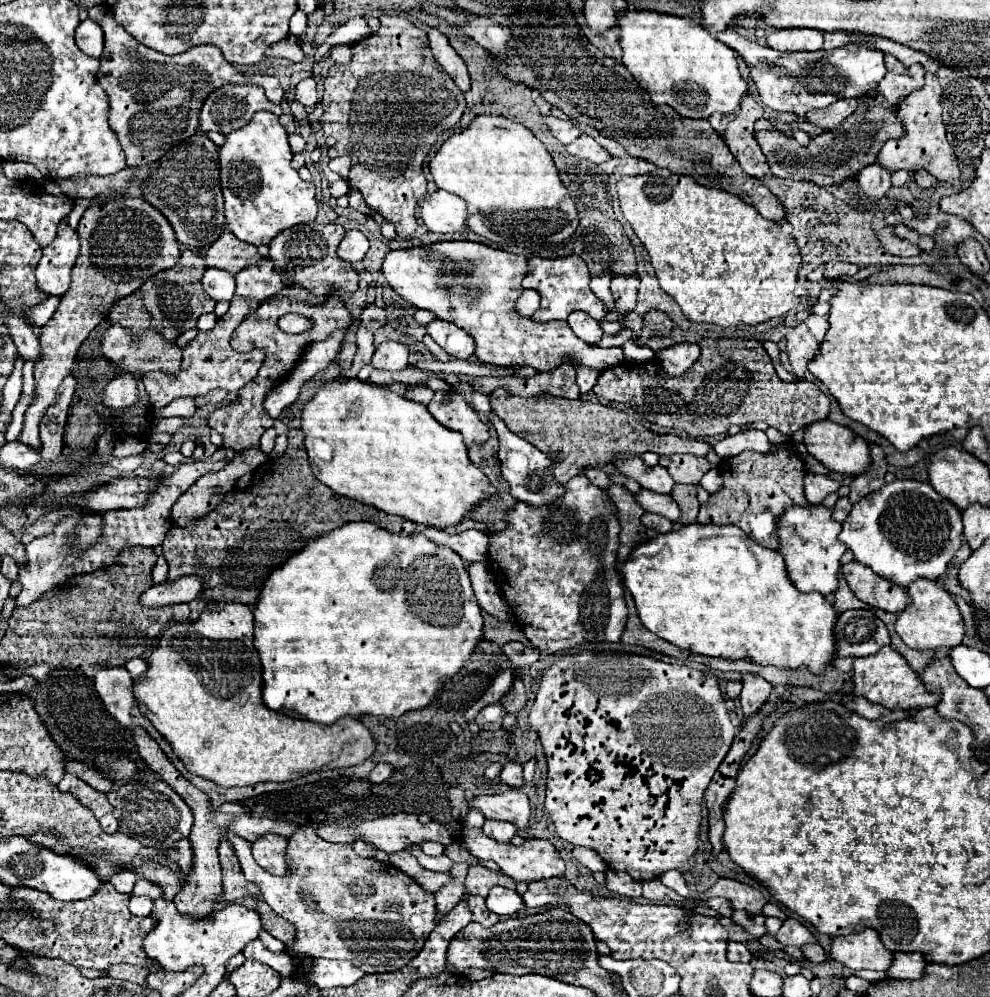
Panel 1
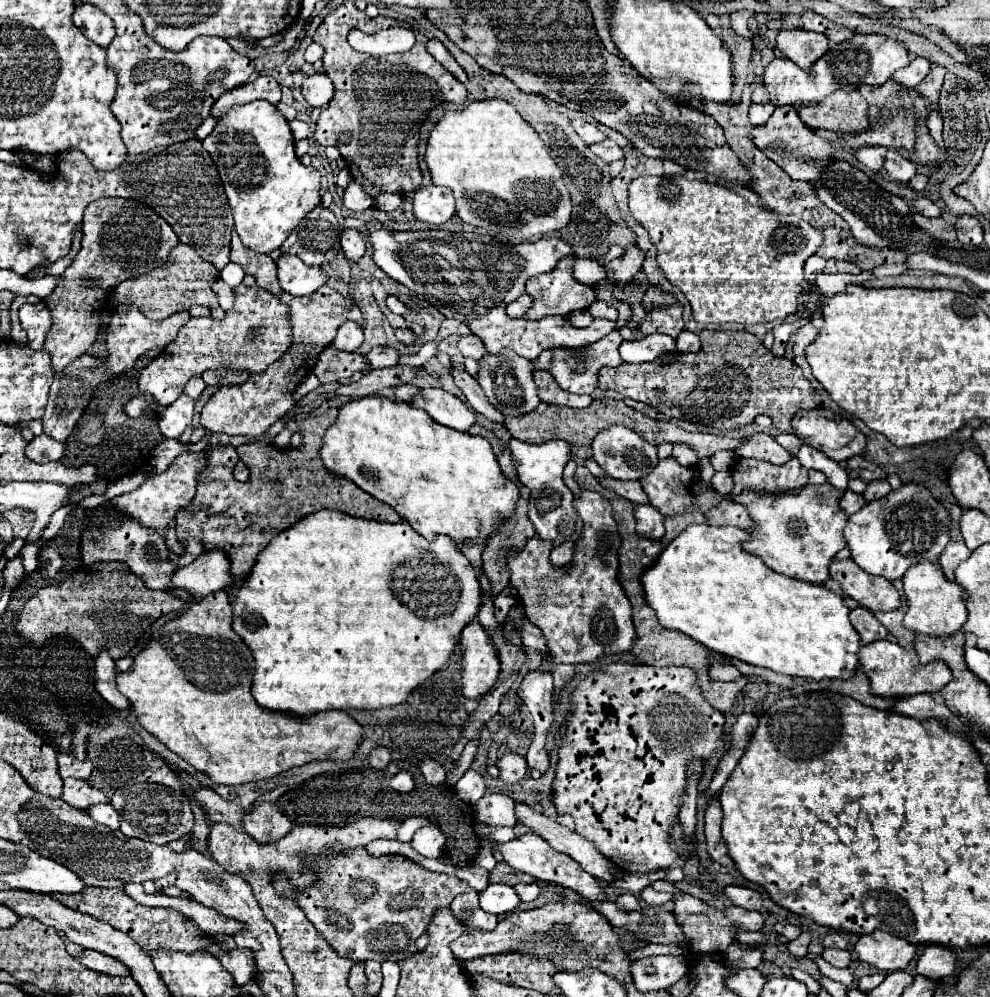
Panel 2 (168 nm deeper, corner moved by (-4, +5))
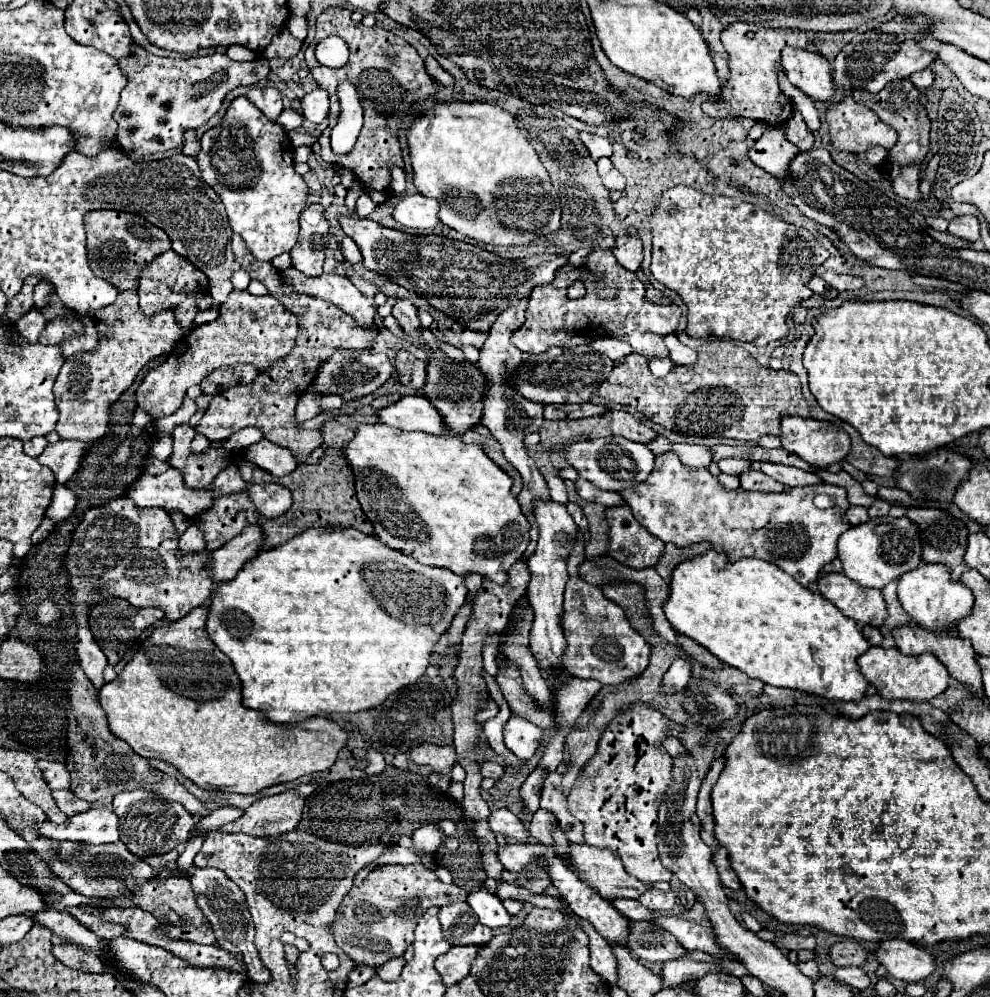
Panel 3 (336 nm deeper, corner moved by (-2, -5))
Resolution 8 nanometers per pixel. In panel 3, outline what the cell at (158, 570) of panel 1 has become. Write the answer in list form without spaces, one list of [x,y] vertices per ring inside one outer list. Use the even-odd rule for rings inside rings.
[[[190,525],[184,535],[180,535],[178,539],[178,551],[184,555],[192,555],[192,553],[204,553],[206,545],[204,545],[204,537],[200,533],[200,529],[196,525]]]

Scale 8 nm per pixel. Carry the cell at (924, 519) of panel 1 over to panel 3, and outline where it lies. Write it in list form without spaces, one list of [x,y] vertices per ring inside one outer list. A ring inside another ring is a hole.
[[[876,517],[850,527],[838,539],[838,557],[844,565],[844,573],[864,587],[882,589],[888,581],[900,579],[904,573],[916,569],[922,563],[922,539],[920,527],[912,519],[904,517]]]

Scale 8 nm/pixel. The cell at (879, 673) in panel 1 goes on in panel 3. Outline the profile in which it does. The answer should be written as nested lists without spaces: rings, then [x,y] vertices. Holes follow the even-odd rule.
[[[870,647],[864,655],[858,657],[858,665],[862,675],[868,679],[870,685],[876,687],[878,695],[882,699],[904,699],[904,701],[930,701],[936,695],[944,693],[950,683],[950,675],[946,667],[932,655],[920,655],[920,657],[908,657],[902,655],[896,647],[884,649],[884,647]]]

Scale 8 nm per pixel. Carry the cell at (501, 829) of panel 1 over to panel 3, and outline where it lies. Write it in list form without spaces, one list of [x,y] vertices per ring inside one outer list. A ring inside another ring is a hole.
[[[508,809],[492,811],[492,815],[488,819],[488,825],[496,835],[512,837],[512,839],[518,839],[518,841],[524,841],[528,837],[528,829],[524,827],[524,823]]]

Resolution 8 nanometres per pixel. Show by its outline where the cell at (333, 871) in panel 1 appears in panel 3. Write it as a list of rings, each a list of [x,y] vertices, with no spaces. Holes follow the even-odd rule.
[[[422,863],[418,865],[382,865],[376,867],[360,885],[352,885],[342,901],[342,913],[332,923],[336,945],[356,963],[380,967],[382,963],[402,957],[414,941],[418,919],[430,907],[466,901],[468,893],[456,885],[442,883],[436,873]]]

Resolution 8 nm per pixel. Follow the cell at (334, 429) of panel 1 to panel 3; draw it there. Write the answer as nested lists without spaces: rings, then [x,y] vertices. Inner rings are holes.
[[[360,423],[356,429],[356,435],[350,443],[344,445],[344,457],[348,461],[348,467],[354,473],[354,487],[356,487],[356,497],[366,513],[366,517],[372,521],[376,535],[392,549],[400,549],[404,553],[408,553],[410,557],[414,557],[416,561],[422,561],[424,565],[432,565],[432,567],[446,567],[450,571],[454,571],[456,575],[464,575],[468,571],[480,573],[496,583],[504,583],[506,581],[506,573],[508,569],[524,555],[528,543],[530,543],[530,523],[524,517],[524,513],[520,511],[520,505],[516,501],[516,497],[512,497],[510,487],[512,487],[512,479],[482,451],[480,445],[466,445],[462,443],[458,437],[444,437],[444,435],[428,435],[422,431],[396,431],[384,423]]]

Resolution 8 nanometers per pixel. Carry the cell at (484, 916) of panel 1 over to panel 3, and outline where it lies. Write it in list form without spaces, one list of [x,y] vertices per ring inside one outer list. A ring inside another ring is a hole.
[[[452,903],[440,909],[440,923],[444,929],[444,937],[452,945],[486,945],[494,931],[476,921],[476,913],[472,913],[468,903]]]

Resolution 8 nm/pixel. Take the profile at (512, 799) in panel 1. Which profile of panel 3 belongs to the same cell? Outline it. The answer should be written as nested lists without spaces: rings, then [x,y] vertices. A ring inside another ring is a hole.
[[[570,843],[568,845],[568,855],[562,859],[576,875],[582,883],[586,883],[590,889],[594,889],[600,897],[604,897],[606,901],[614,901],[614,899],[638,899],[644,891],[648,891],[650,887],[644,885],[642,881],[630,877],[624,867],[620,857],[616,857],[612,851],[608,849],[600,849],[600,847],[590,847],[586,843]]]

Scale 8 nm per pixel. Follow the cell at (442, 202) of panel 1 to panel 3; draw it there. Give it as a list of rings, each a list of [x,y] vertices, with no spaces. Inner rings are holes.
[[[416,193],[416,195],[402,197],[396,203],[392,217],[398,223],[402,223],[404,227],[412,227],[412,229],[434,229],[434,227],[440,225],[438,211],[440,211],[438,201]]]

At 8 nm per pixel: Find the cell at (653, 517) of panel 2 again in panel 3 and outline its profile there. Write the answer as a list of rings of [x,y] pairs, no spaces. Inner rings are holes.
[[[628,505],[608,509],[606,517],[610,523],[608,555],[634,569],[654,567],[664,551],[664,541],[640,525]]]

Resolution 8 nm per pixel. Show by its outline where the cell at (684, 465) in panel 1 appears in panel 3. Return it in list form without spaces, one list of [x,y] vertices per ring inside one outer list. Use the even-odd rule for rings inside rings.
[[[722,459],[722,463],[720,463],[720,469],[734,477],[738,477],[748,467],[750,467],[750,461],[744,461],[744,459]]]

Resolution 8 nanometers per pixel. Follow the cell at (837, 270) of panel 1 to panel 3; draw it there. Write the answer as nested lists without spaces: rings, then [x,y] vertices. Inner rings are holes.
[[[826,271],[820,275],[830,287],[838,289],[840,293],[842,291],[854,291],[854,289],[860,289],[864,285],[864,281],[860,277],[852,277],[852,275],[838,275],[838,273],[832,273],[832,271]]]

